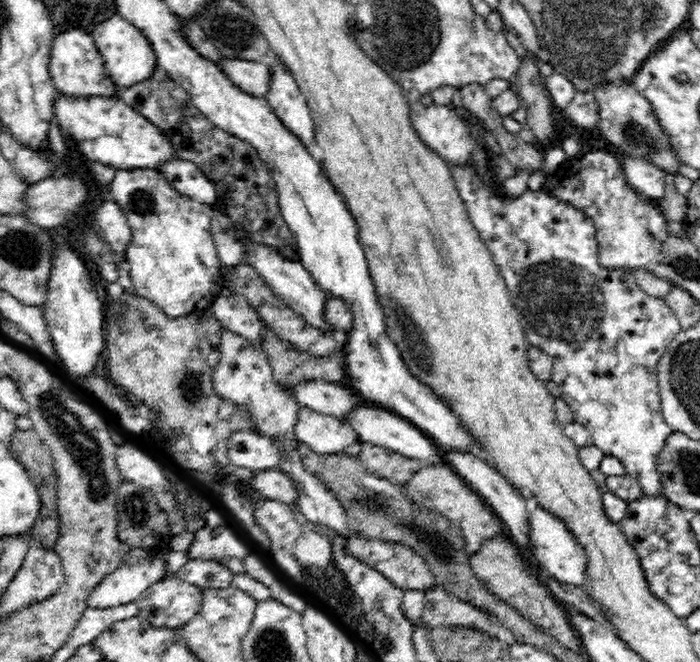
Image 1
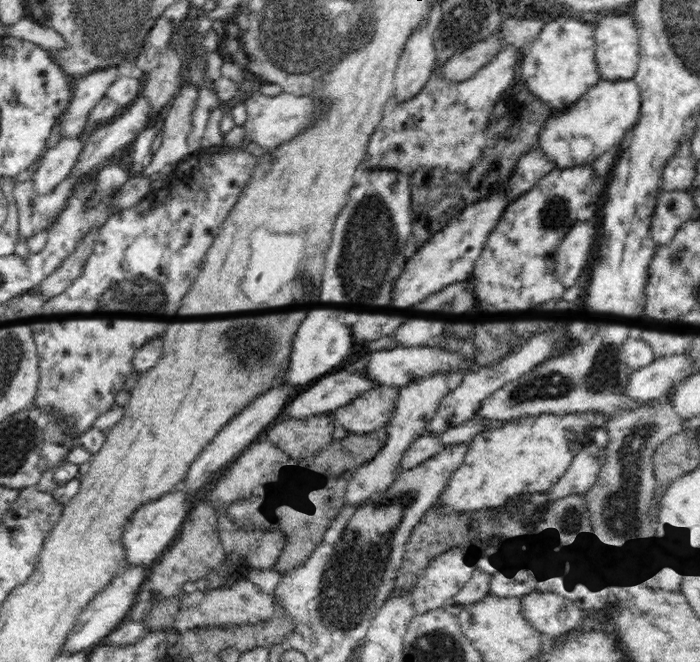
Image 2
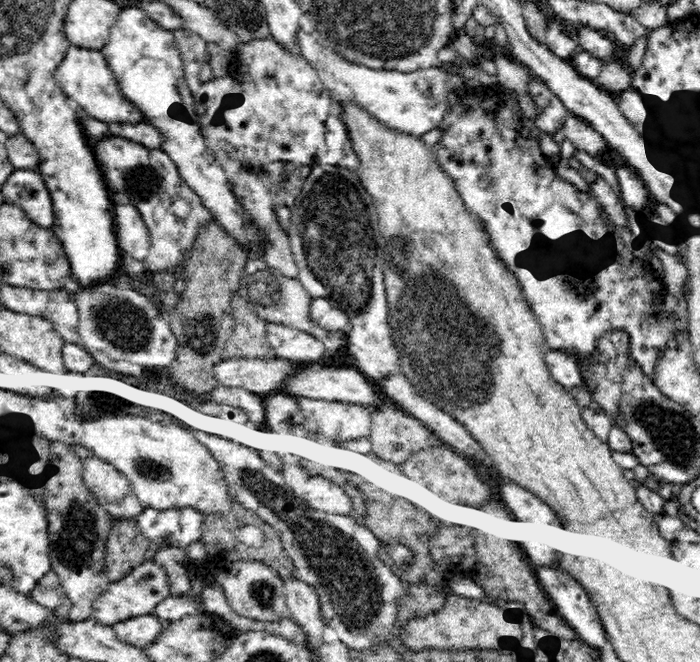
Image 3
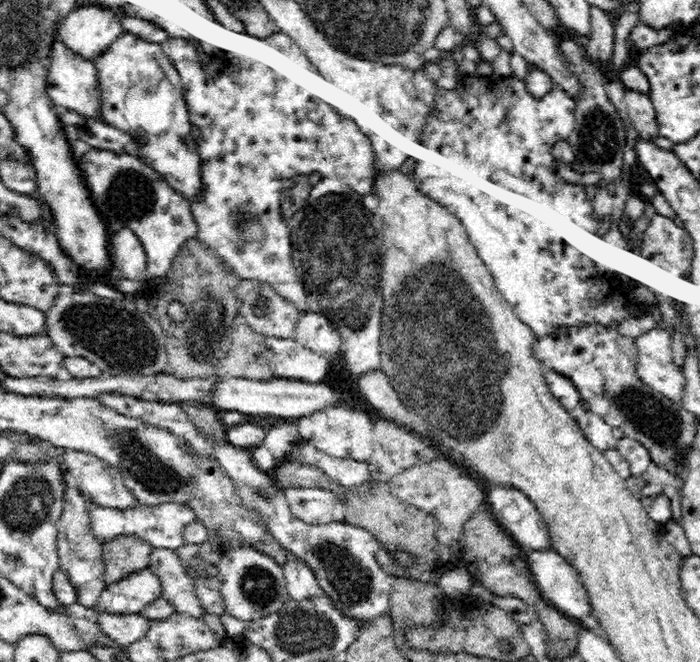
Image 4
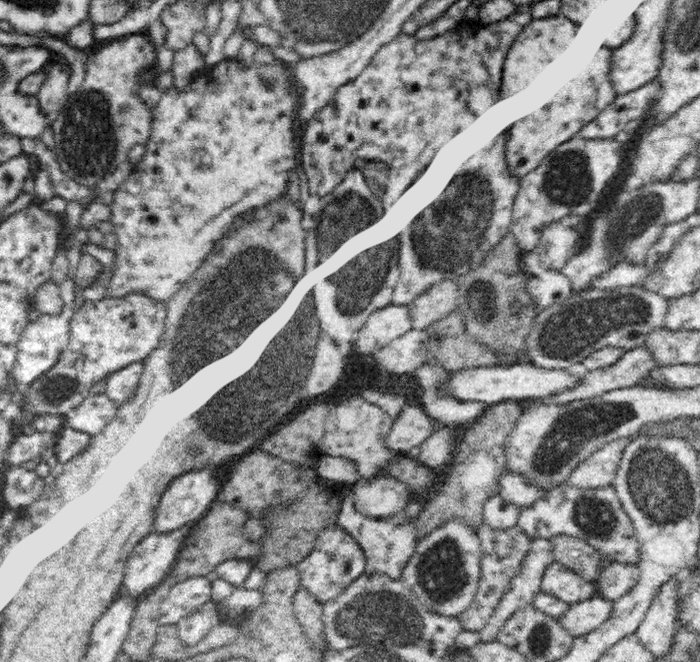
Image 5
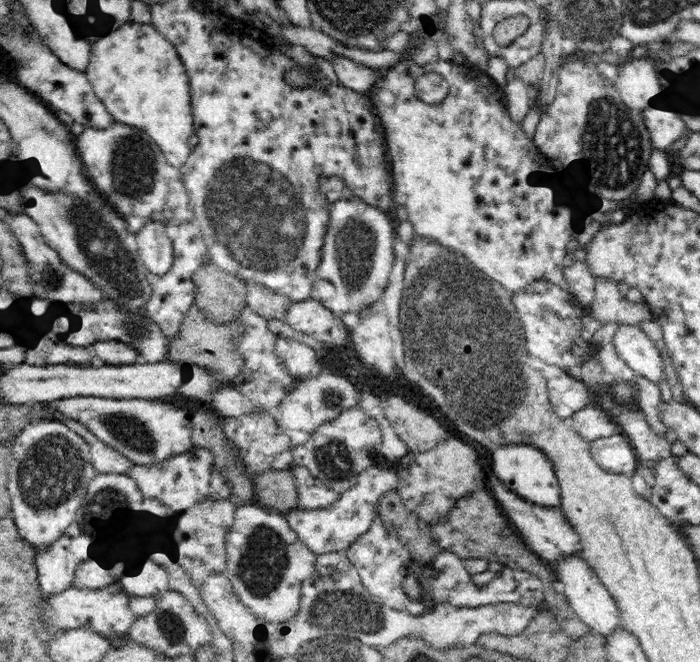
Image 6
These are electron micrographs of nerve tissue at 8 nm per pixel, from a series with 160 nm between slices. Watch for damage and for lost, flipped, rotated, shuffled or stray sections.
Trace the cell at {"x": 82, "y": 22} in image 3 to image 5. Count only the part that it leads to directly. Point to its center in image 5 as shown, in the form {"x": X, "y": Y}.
{"x": 588, "y": 4}

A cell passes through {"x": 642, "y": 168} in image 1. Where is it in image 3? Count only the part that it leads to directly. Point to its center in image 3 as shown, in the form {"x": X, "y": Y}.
{"x": 631, "y": 104}

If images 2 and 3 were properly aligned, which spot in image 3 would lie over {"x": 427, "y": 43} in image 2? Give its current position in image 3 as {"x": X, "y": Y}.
{"x": 274, "y": 30}

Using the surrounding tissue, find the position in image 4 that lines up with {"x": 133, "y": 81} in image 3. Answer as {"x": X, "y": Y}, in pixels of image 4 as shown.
{"x": 126, "y": 100}

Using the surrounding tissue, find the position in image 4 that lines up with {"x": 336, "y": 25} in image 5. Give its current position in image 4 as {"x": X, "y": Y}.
{"x": 356, "y": 28}

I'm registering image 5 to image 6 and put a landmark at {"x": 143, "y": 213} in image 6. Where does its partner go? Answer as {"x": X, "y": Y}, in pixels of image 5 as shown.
{"x": 558, "y": 215}

